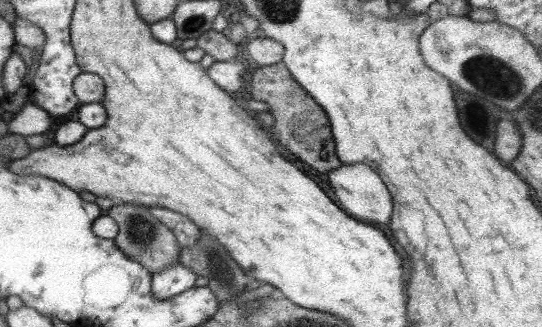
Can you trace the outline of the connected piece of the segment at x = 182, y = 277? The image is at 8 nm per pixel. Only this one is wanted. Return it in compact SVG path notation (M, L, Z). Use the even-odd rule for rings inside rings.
M180 262L169 265L159 273L151 275L150 291L155 300L167 300L171 296L181 294L184 290L193 287L197 278L193 271L185 268Z

